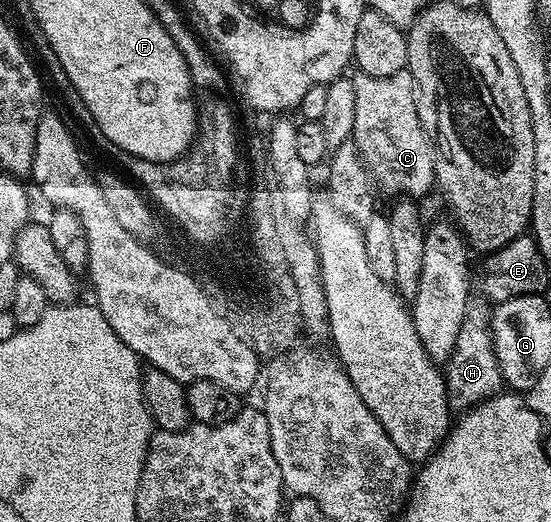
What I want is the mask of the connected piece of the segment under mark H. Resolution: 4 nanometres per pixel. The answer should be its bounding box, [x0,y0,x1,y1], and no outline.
[444,299,502,414]

